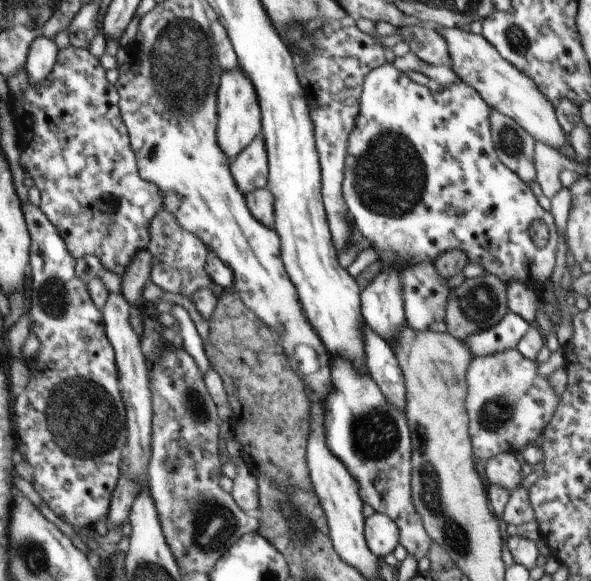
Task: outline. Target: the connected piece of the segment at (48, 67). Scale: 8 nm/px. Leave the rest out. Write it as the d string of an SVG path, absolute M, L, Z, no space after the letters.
M44 35L35 40L27 56L26 68L33 87L37 87L50 74L57 59L58 46L54 39L46 38Z

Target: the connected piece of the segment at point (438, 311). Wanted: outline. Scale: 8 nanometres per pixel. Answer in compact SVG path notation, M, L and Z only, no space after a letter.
M433 262L414 263L403 270L401 280L405 319L412 330L446 333L448 295L452 292L449 279L439 275Z

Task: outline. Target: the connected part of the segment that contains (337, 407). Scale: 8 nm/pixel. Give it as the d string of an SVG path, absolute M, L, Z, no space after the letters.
M331 357L331 381L333 389L323 401L325 406L325 435L328 448L342 461L348 472L359 484L359 495L376 513L388 515L399 528L399 544L406 548L417 562L427 556L433 540L426 532L411 495L412 439L407 416L387 400L380 387L368 372L358 371L350 361L342 357Z

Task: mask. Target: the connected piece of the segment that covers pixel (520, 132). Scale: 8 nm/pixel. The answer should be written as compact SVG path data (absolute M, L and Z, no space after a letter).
M498 111L489 116L491 135L500 162L515 172L526 184L536 181L536 169L533 163L535 141L512 118Z

